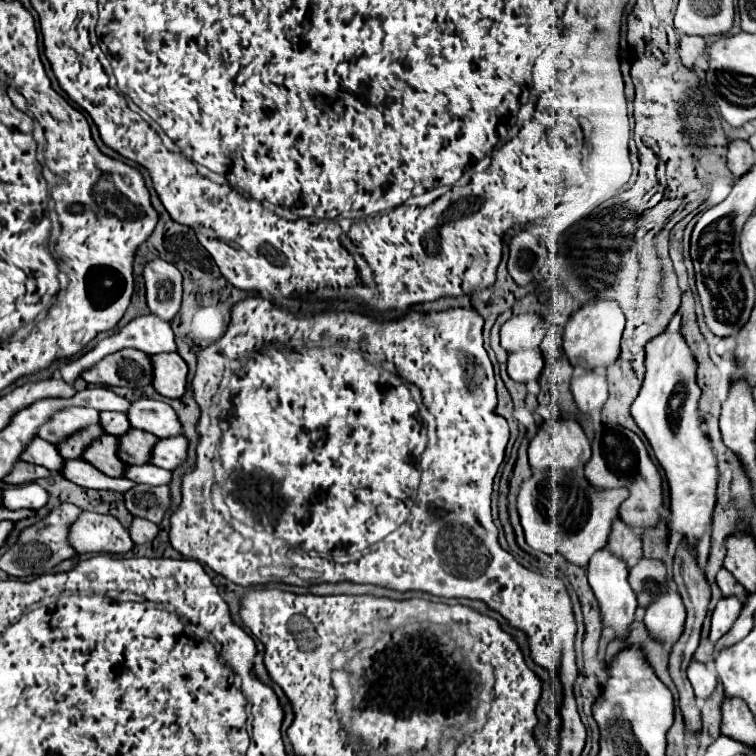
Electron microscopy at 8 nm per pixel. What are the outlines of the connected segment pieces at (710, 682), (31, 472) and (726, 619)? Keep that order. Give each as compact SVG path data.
M690 662L688 666L688 680L696 692L696 698L702 702L706 700L716 688L716 672L708 670L702 662Z
M16 462L16 466L12 466L12 474L8 474L8 478L4 478L6 484L26 484L38 478L48 478L50 470L46 470L44 466L36 466L36 464L28 464L28 462Z
M722 598L712 614L712 630L710 630L710 642L716 644L736 622L742 610L742 600L740 598Z

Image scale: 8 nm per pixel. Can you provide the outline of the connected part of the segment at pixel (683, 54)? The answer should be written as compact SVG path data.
M682 36L680 38L680 60L684 62L684 66L692 68L694 60L698 56L702 56L706 50L706 42L700 36Z

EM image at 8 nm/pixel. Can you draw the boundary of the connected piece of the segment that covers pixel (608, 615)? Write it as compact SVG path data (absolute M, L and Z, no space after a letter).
M608 548L606 550L598 550L596 554L592 554L588 566L586 566L586 574L588 574L588 582L600 602L600 612L602 612L602 622L612 628L618 636L626 636L628 634L628 626L634 620L634 610L636 610L636 594L628 584L628 564L622 562L620 558L616 558L616 554L612 554Z

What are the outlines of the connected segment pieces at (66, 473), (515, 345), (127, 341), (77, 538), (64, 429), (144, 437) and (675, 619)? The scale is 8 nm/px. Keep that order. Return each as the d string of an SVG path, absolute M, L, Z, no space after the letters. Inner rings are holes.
M64 460L64 470L60 470L60 474L64 478L70 478L70 482L78 486L94 488L94 490L126 492L134 486L134 482L130 482L128 478L110 478L84 460Z
M518 314L500 326L500 344L506 352L540 348L548 322L540 314Z
M148 314L148 316L140 316L140 318L134 318L132 322L128 322L124 328L120 328L120 332L104 338L102 342L98 342L90 352L82 354L80 358L76 360L70 360L70 362L64 362L60 364L60 374L66 382L74 382L84 370L88 370L90 366L94 366L96 362L100 362L104 356L112 354L112 352L118 352L118 350L124 350L124 348L136 348L136 350L142 350L146 354L160 354L160 352L176 352L176 342L174 342L174 332L170 328L168 322L164 322L162 318L154 316L154 314Z
M80 512L80 518L76 518L68 532L68 544L78 554L126 554L134 548L128 530L116 518L94 512Z
M64 408L56 412L44 426L40 426L38 436L44 438L46 442L58 444L60 440L68 438L76 430L88 426L88 424L98 424L98 410L92 408Z
M130 428L128 434L118 438L118 442L120 442L120 460L124 460L126 464L148 464L152 446L158 440L154 434Z
M664 592L652 606L646 606L644 624L662 644L674 644L684 630L686 610L678 592Z

